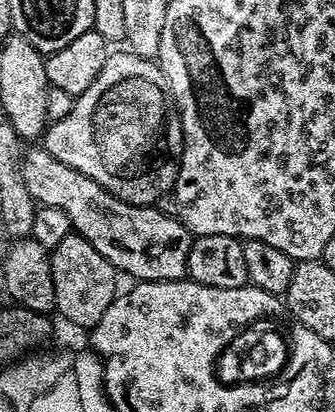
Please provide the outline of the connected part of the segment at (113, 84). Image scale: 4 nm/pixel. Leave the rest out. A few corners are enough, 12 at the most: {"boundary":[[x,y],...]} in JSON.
{"boundary":[[111,52],[44,148],[129,205],[173,190],[162,66]]}

